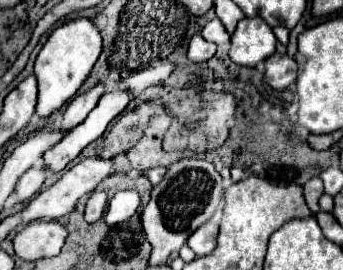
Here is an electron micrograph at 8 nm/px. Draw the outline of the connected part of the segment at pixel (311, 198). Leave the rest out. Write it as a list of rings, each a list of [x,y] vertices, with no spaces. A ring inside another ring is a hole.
[[[316,176],[316,178],[312,178],[312,180],[308,180],[308,182],[304,184],[304,196],[306,196],[306,204],[308,204],[308,208],[312,210],[312,214],[320,212],[318,198],[322,196],[322,192],[324,192],[324,188],[322,188],[322,180],[320,180],[318,176]]]

